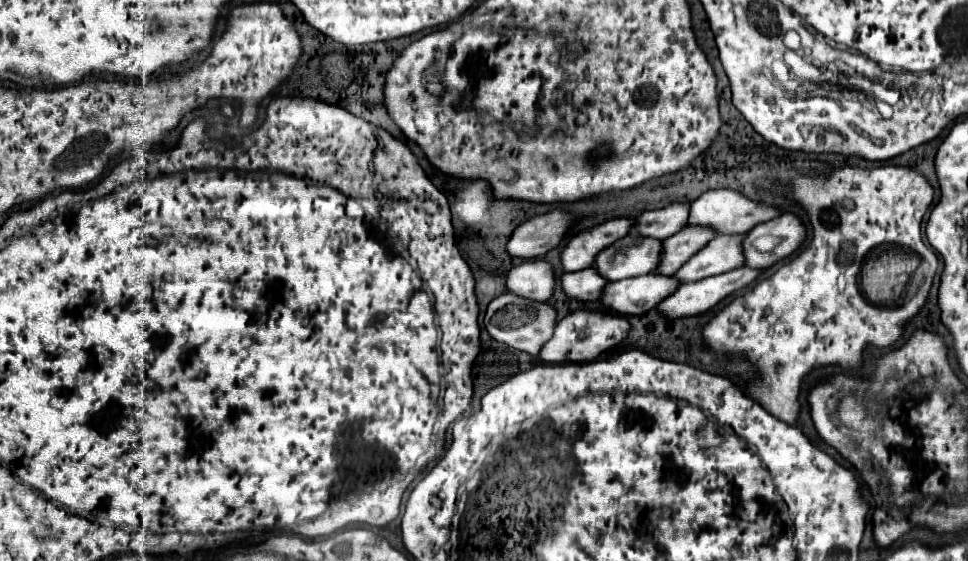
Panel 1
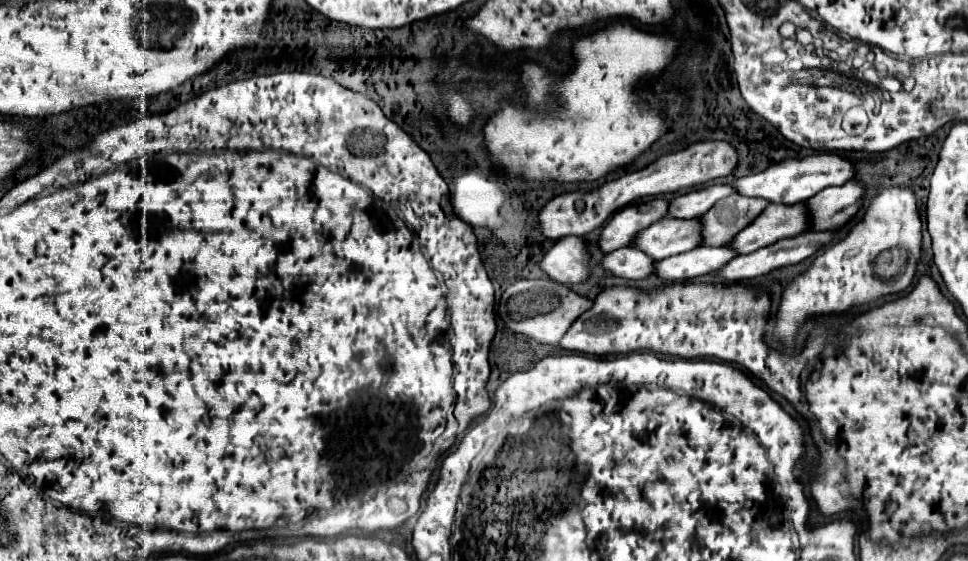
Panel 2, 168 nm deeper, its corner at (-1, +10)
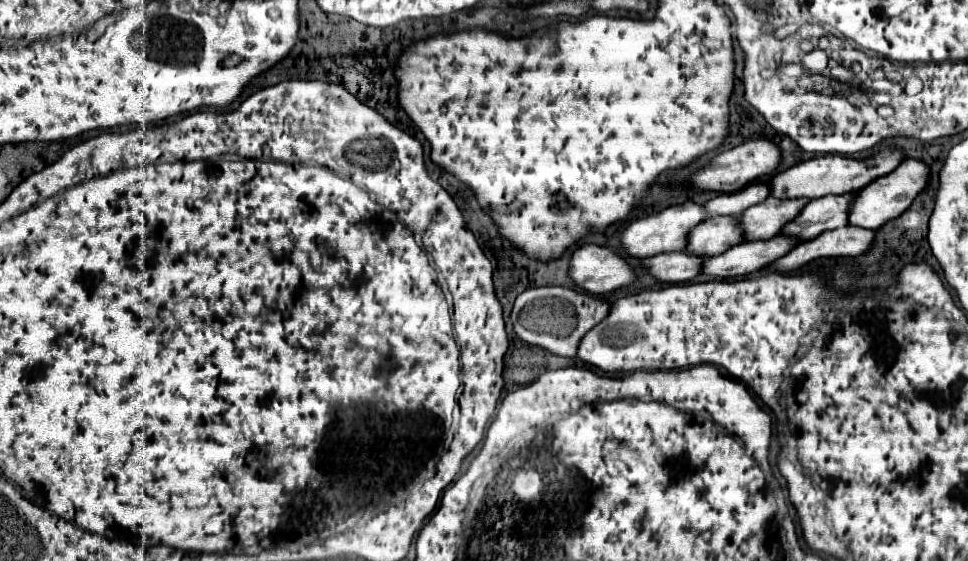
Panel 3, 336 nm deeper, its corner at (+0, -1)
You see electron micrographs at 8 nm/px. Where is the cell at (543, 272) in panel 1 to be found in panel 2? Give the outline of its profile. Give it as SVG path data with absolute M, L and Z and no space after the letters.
M579 236L557 240L541 258L539 268L559 284L579 284L587 280L587 250Z

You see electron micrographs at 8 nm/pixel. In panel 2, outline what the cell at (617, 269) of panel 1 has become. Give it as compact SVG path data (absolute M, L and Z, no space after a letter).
M663 218L649 228L641 230L635 240L629 244L649 258L663 260L681 252L689 252L699 246L699 220L693 218L689 222L681 222L677 218Z

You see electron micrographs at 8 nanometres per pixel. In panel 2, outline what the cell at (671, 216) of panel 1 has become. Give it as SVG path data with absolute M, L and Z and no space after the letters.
M713 184L707 188L699 188L699 190L691 190L687 194L675 196L669 200L669 208L667 214L673 218L681 218L681 220L691 220L695 216L705 214L717 200L733 194L735 190L731 190L727 184Z

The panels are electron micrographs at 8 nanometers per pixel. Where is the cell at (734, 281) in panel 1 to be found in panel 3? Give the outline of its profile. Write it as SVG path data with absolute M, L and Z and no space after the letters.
M856 225L832 229L828 233L820 233L816 239L804 241L788 255L774 261L770 267L774 267L776 271L794 271L820 257L858 257L872 247L874 237L876 231Z

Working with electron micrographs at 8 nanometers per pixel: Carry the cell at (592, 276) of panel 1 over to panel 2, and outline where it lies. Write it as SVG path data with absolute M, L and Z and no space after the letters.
M631 246L605 254L599 264L607 274L627 280L643 280L651 276L651 266L653 266L651 258L647 258L639 250L633 250Z

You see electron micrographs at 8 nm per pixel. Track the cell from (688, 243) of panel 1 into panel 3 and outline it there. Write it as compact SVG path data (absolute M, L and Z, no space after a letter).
M768 197L760 205L754 205L746 209L746 213L740 215L740 225L746 231L748 241L756 239L770 239L778 235L784 225L794 221L794 217L800 215L802 207L806 207L810 199L776 199Z

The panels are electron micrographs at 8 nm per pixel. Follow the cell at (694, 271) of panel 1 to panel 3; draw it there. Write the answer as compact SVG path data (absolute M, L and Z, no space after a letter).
M852 191L838 197L822 197L818 201L810 201L802 209L800 217L796 217L790 225L786 225L782 233L794 235L800 241L808 241L828 229L844 227L848 225L848 215L854 199L856 195Z

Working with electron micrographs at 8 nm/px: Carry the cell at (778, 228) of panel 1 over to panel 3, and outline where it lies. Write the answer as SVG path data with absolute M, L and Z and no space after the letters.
M906 159L892 173L876 179L874 183L866 185L864 189L860 189L856 201L854 201L852 209L850 209L850 223L866 227L866 229L880 229L880 227L884 227L888 221L900 217L912 205L912 201L926 189L928 179L930 179L930 167L924 161Z

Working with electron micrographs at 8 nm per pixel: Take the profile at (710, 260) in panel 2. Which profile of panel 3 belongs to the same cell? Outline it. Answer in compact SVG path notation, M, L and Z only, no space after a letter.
M776 235L766 241L746 241L744 245L736 245L720 255L708 257L704 263L704 273L718 279L746 277L784 257L798 245L796 237Z

